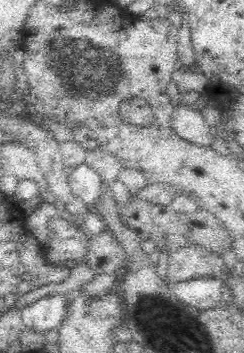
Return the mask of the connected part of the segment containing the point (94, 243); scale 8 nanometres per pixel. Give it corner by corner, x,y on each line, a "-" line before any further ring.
108,229
88,241
86,264
94,275
120,274
127,258

